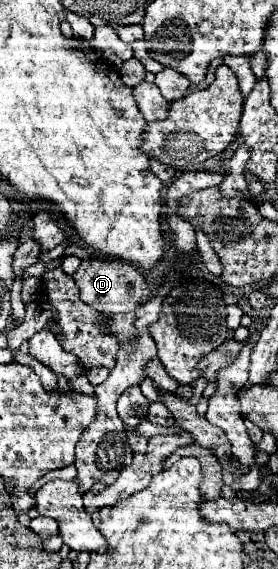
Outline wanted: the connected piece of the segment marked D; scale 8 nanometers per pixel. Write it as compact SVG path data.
M106 257L86 259L80 263L74 281L80 289L80 299L92 305L98 311L98 315L106 319L106 325L102 327L104 333L114 335L118 343L130 343L130 339L138 337L138 331L134 327L136 307L152 299L152 289L148 287L140 269L122 259L106 259Z

